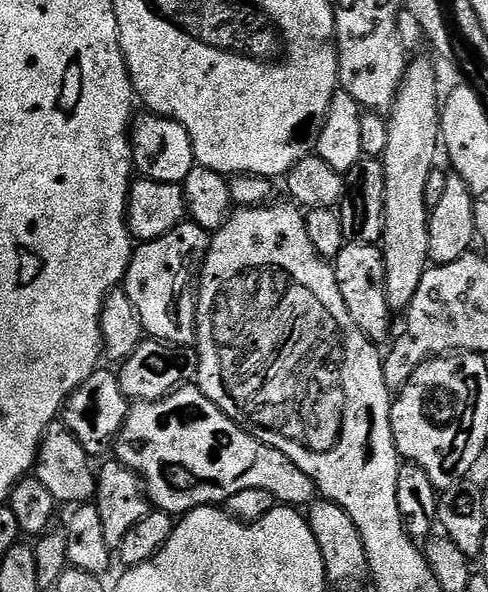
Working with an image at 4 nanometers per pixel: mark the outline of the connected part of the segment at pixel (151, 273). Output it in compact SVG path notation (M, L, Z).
M184 220L157 240L140 242L134 247L131 263L121 283L122 290L133 300L137 316L141 316L144 335L168 346L191 348L196 345L199 276L211 234L196 222Z

